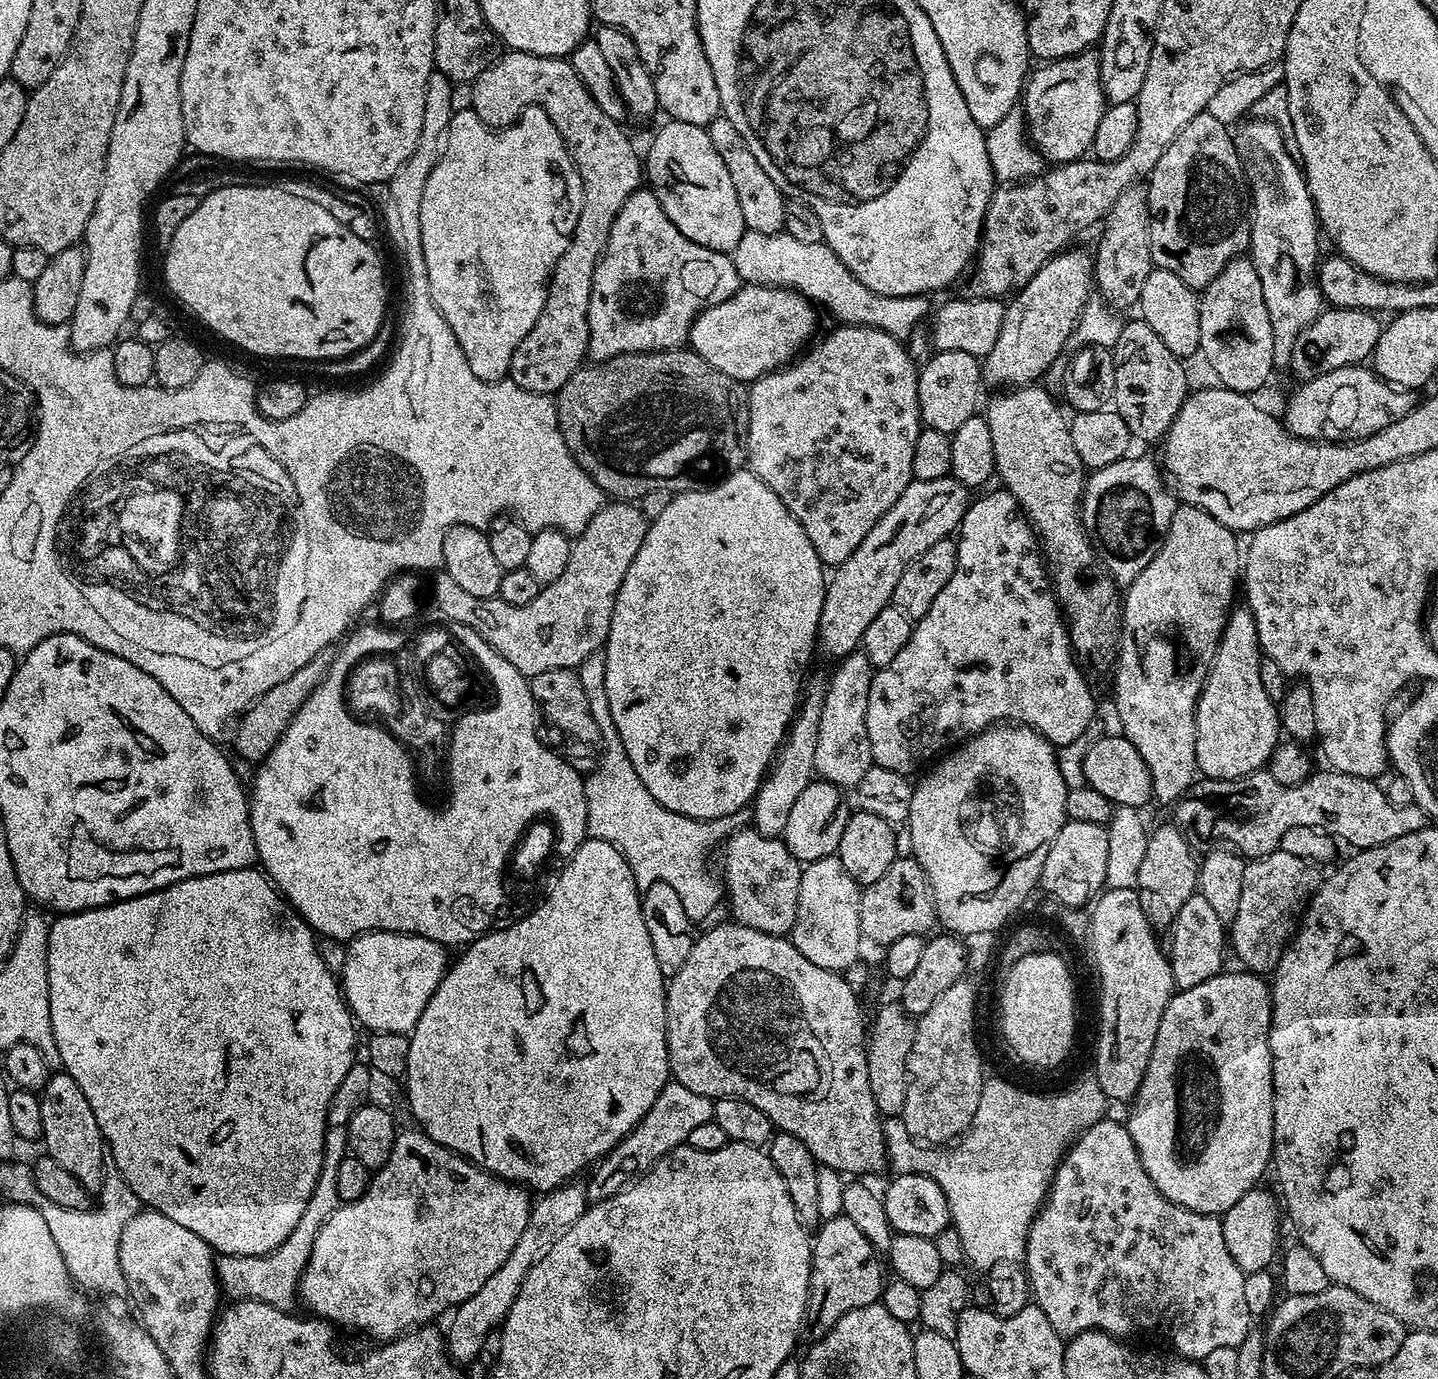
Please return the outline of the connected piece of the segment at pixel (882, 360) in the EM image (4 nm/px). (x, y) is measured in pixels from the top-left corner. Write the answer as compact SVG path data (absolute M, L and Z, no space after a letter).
M845 324L836 326L833 332L828 332L824 337L813 339L801 351L795 360L784 365L783 368L775 368L772 372L767 372L765 376L760 376L757 380L751 381L748 388L748 459L747 467L798 518L802 530L806 530L806 538L814 545L814 550L818 550L818 558L825 566L835 566L846 562L858 546L862 546L862 538L870 534L870 530L894 506L894 502L906 490L906 486L913 480L912 466L914 460L914 446L918 442L918 434L922 427L920 418L920 407L918 406L918 364L912 361L910 353L904 349L905 345L899 340L895 340L890 334L886 334L877 328L862 326L861 324Z

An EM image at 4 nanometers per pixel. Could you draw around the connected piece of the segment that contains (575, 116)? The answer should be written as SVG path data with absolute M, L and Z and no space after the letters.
M505 51L482 74L471 81L474 90L472 111L490 128L505 128L519 118L524 108L546 110L550 122L558 126L570 158L582 178L584 205L576 223L566 254L556 260L552 278L548 282L546 306L538 314L538 322L530 334L518 342L514 358L510 358L508 376L522 390L555 394L585 363L588 356L588 311L590 286L594 270L610 238L618 210L642 184L642 156L636 153L630 137L624 133L624 124L610 118L590 98L590 90L578 78L574 66L558 56L539 56L529 52Z

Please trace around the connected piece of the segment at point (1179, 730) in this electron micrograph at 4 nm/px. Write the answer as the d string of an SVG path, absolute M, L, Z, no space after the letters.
M1181 503L1170 522L1167 534L1164 535L1158 554L1154 554L1150 566L1146 566L1146 570L1142 570L1142 574L1138 574L1138 578L1134 578L1134 582L1127 585L1122 596L1120 642L1114 671L1111 673L1111 676L1113 675L1112 696L1116 699L1116 716L1120 719L1119 731L1132 743L1134 750L1138 750L1138 754L1142 754L1142 762L1146 762L1146 766L1150 770L1152 800L1155 803L1168 804L1168 806L1175 805L1177 800L1189 795L1192 785L1197 783L1198 780L1196 766L1196 703L1201 690L1204 689L1204 680L1208 676L1208 668L1212 664L1216 648L1220 645L1220 635L1224 633L1228 613L1234 607L1232 599L1238 596L1238 585L1242 580L1242 544L1239 544L1236 540L1239 540L1237 533L1232 532L1226 526L1222 526L1222 522L1218 522L1218 518L1206 514L1206 510L1202 510L1198 506Z

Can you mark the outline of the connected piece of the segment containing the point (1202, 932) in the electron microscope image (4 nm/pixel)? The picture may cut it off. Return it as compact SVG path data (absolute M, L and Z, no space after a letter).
M1194 895L1186 898L1186 903L1182 910L1174 913L1172 924L1172 952L1170 948L1170 963L1172 965L1172 982L1177 989L1183 990L1199 986L1201 982L1206 982L1214 978L1225 967L1224 948L1226 952L1226 925L1222 918L1218 918L1218 913L1206 903L1206 898Z

